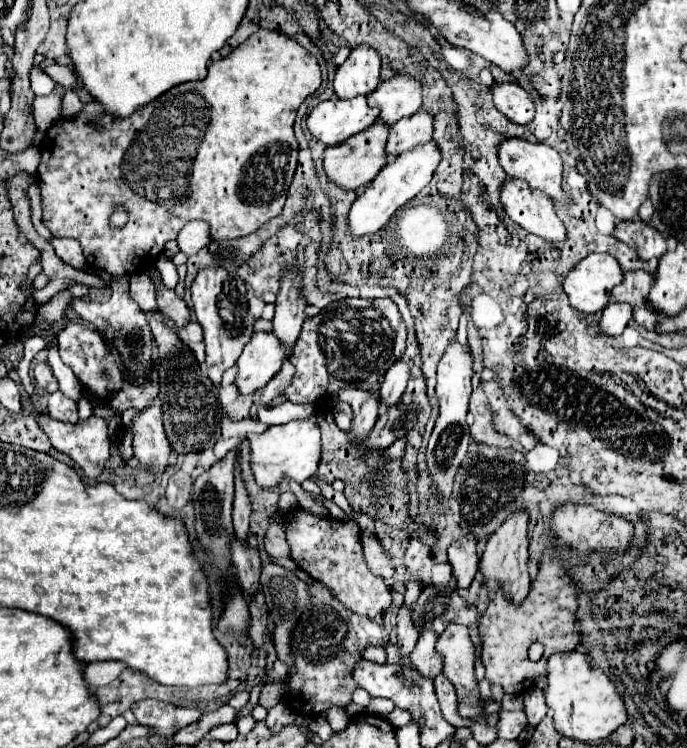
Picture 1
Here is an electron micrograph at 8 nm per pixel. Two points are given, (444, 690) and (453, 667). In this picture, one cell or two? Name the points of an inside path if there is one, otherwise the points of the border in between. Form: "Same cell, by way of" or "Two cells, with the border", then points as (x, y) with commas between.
Two cells, with the border (442, 672), (456, 690), (460, 715), (470, 720), (476, 720)

